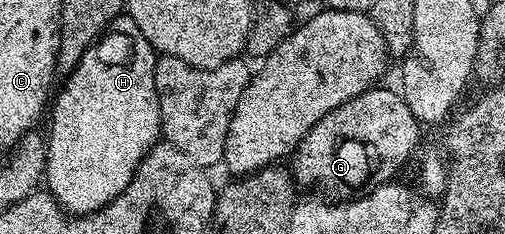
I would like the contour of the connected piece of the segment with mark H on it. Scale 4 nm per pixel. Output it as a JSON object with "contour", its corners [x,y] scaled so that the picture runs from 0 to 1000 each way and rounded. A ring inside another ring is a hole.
{"contour":[[[234,68],[164,222],[164,256],[133,321],[137,355],[111,389],[101,436],[105,509],[93,568],[87,774],[105,850],[139,919],[184,915],[228,855],[255,799],[275,701],[321,585],[307,393],[313,244],[267,85]]]}

